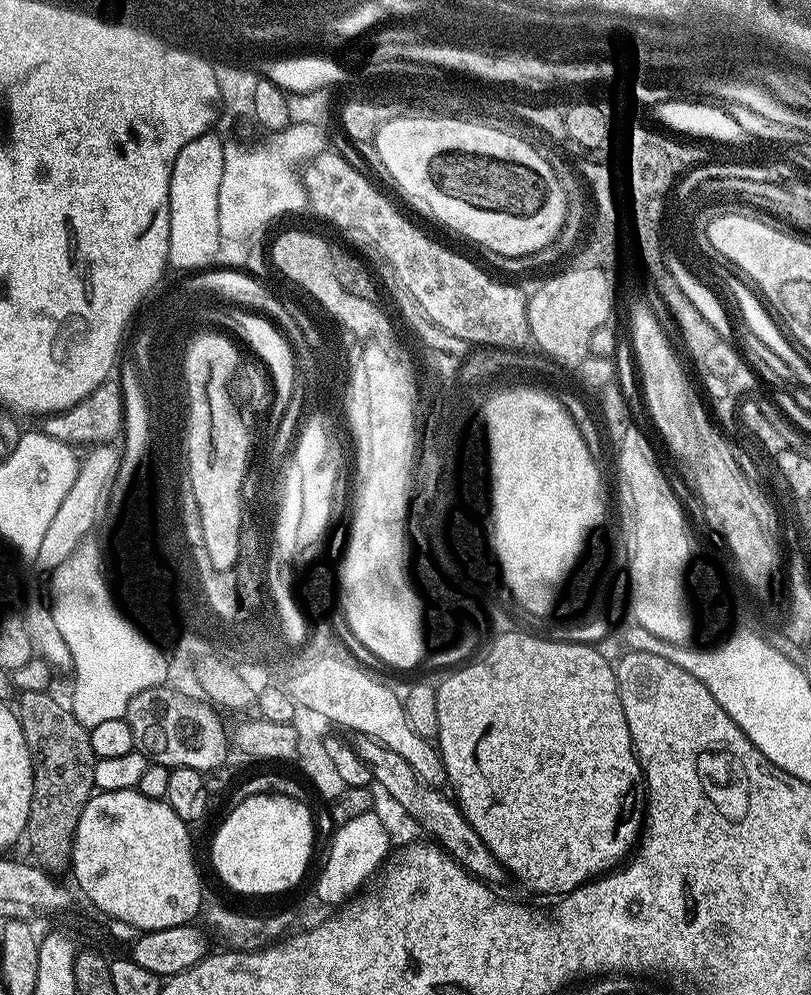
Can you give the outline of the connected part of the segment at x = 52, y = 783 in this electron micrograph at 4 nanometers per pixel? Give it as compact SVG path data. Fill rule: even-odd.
M51 691L23 692L19 693L20 708L18 715L22 734L28 743L28 749L32 755L32 777L34 778L34 794L30 802L30 814L28 815L28 827L26 829L26 840L32 843L32 848L36 851L39 867L52 874L60 874L64 868L70 864L70 849L72 837L76 834L78 818L82 814L84 807L94 795L96 755L88 741L88 729L72 713L71 707L67 703L59 704Z

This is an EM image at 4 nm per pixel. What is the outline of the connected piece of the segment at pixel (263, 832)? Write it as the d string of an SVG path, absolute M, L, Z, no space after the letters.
M248 796L235 805L232 813L220 824L212 840L212 864L224 884L229 884L244 896L272 896L292 888L304 876L308 859L312 856L312 816L304 800L291 800L285 796Z

